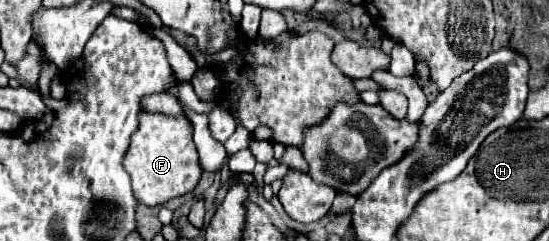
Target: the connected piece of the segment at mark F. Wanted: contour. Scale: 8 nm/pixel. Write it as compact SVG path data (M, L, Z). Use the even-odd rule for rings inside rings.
M143 113L139 129L131 137L123 167L131 177L135 199L147 207L161 207L169 199L193 193L201 179L201 165L193 143L191 121L165 113Z

